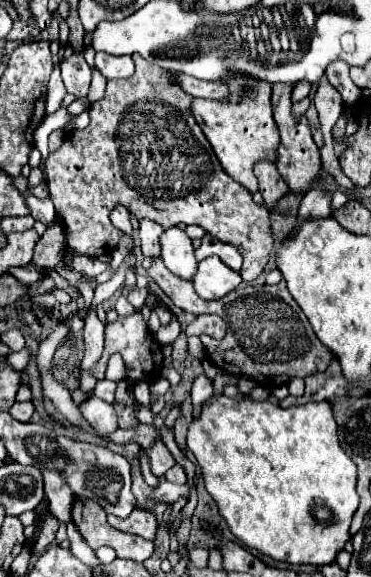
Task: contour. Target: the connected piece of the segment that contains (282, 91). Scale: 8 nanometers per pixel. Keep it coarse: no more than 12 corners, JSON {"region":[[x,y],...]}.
{"region":[[289,83],[273,85],[277,165],[293,193],[319,175],[307,117],[293,117]]}

